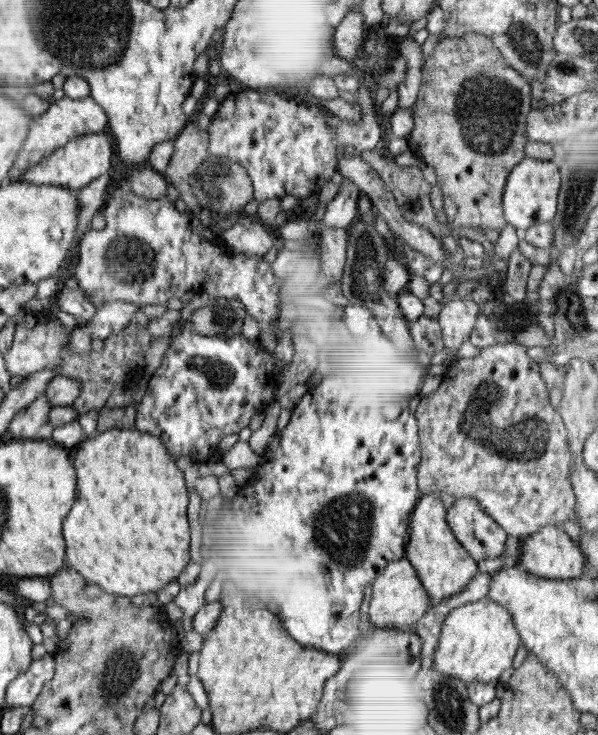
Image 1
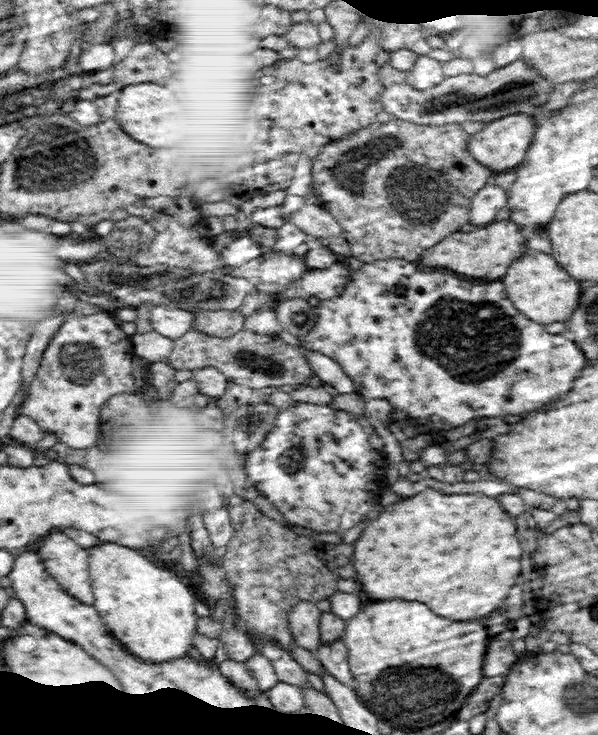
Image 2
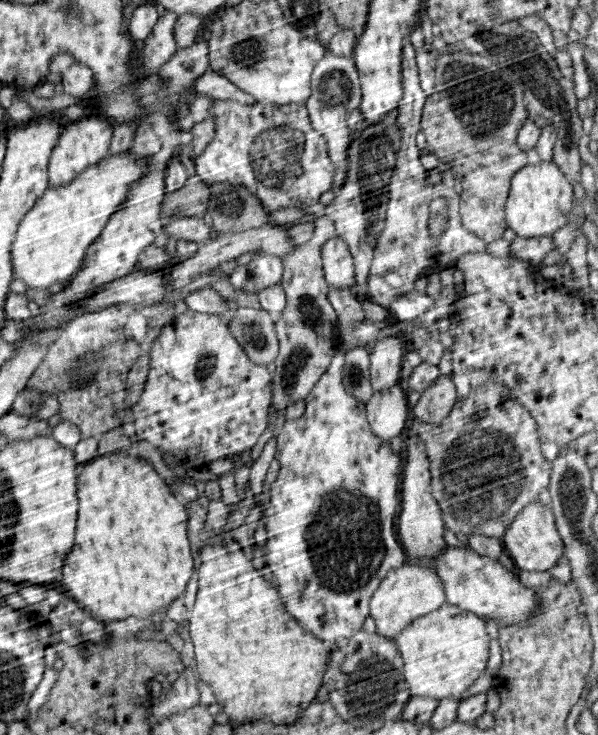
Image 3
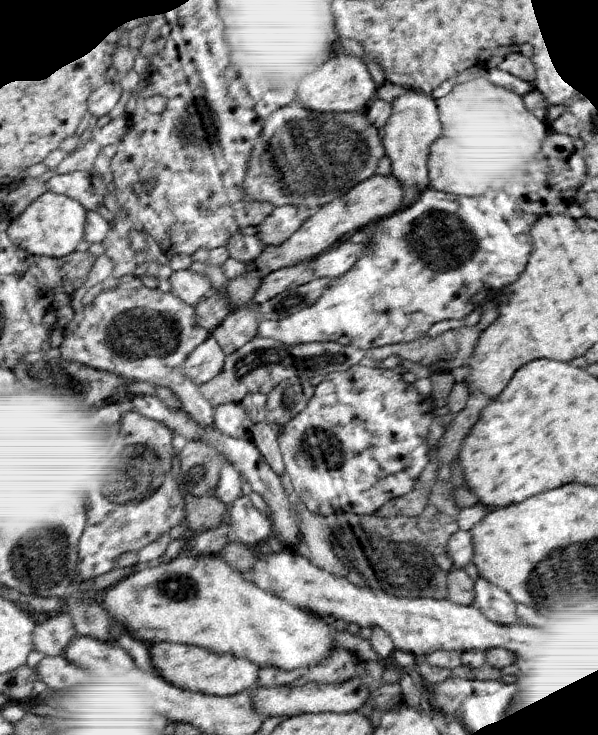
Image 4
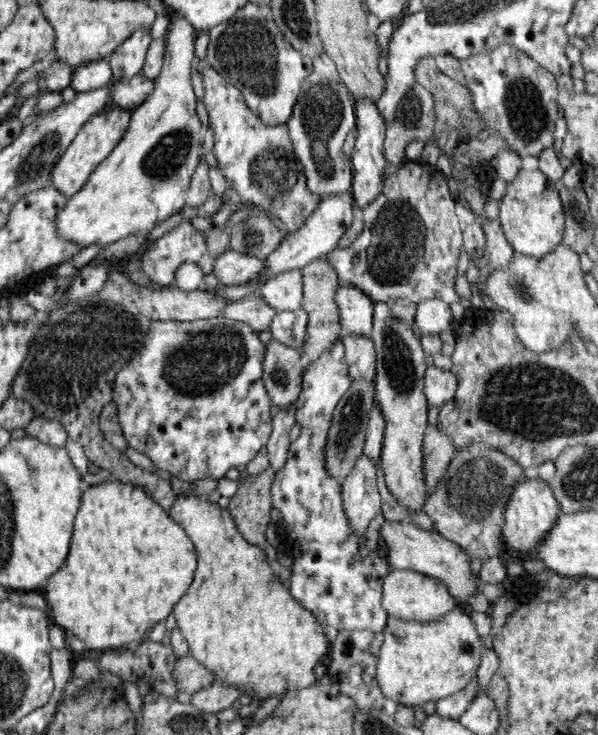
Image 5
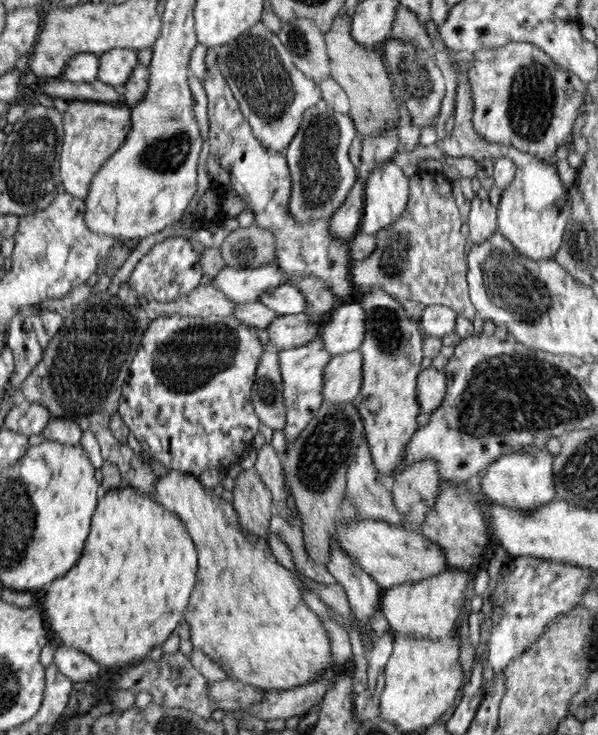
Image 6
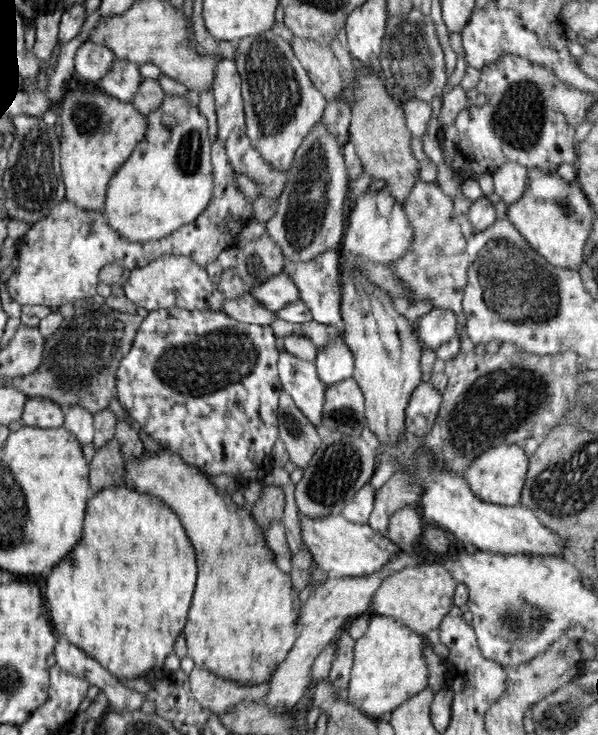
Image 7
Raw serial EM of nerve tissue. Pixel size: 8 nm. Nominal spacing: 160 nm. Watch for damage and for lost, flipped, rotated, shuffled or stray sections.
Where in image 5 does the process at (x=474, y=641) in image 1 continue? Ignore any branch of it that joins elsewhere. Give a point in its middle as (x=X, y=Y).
(x=424, y=662)

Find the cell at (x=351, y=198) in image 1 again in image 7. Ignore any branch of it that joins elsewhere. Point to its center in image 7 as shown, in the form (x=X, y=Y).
(x=335, y=363)

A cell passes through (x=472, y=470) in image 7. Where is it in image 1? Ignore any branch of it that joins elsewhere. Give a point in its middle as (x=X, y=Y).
(x=550, y=554)

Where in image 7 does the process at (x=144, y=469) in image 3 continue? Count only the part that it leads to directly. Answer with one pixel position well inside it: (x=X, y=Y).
(x=124, y=601)

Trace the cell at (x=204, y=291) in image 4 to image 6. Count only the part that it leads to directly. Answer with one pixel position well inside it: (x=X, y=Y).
(x=439, y=322)

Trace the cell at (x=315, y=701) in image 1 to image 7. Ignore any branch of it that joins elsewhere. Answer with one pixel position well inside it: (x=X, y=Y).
(x=241, y=619)

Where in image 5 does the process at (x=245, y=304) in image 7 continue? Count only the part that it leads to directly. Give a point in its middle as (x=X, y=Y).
(x=68, y=373)

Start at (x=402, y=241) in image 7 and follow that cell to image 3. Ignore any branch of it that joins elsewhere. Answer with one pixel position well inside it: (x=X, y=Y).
(x=393, y=16)

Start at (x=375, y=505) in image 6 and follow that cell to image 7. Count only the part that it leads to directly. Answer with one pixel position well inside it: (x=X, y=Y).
(x=358, y=512)

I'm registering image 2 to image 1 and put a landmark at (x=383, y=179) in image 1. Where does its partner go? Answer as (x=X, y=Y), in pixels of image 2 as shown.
(x=120, y=266)

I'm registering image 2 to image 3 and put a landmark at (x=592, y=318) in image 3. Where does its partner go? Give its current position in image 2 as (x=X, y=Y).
(x=278, y=71)

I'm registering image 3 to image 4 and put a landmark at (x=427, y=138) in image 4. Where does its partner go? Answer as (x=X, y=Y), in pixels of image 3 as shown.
(x=444, y=587)

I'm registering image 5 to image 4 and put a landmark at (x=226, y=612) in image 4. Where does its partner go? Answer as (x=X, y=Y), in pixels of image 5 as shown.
(x=117, y=192)

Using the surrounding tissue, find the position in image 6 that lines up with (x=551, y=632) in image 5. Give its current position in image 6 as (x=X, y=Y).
(x=547, y=631)

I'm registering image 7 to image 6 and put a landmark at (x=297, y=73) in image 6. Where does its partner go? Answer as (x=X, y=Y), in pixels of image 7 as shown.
(x=302, y=67)

